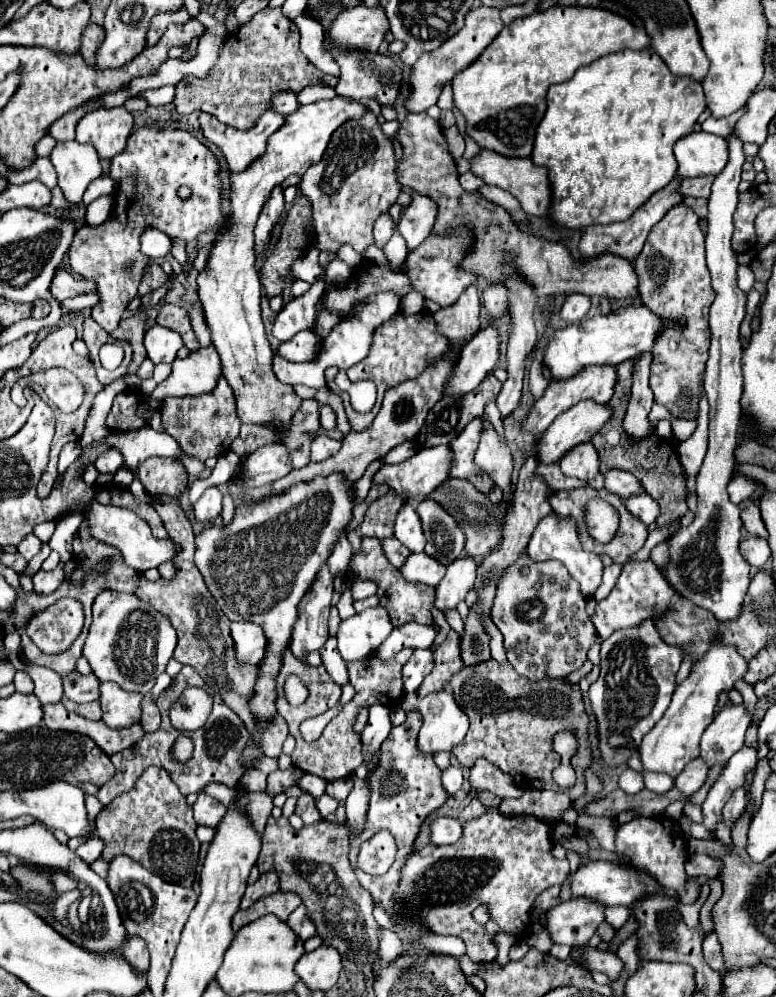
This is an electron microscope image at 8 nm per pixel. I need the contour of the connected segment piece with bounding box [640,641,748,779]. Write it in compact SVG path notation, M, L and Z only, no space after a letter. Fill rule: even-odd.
M714 643L714 647L694 665L688 679L676 687L670 707L664 717L654 725L654 729L644 737L640 745L640 759L648 771L666 773L676 779L682 769L694 761L700 753L700 737L706 727L714 721L714 707L718 703L720 691L730 691L738 679L746 673L746 661L738 655L734 647Z

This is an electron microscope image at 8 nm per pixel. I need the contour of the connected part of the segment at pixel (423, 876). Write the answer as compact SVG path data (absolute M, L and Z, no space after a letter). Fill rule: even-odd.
M484 813L480 819L474 819L464 827L462 837L454 845L426 845L424 849L410 853L406 865L402 867L398 893L394 893L394 917L402 921L422 921L436 935L456 935L466 943L466 953L472 961L490 963L496 959L496 945L492 943L492 937L498 931L510 931L516 935L524 933L530 923L530 907L534 899L550 885L562 885L568 873L568 861L552 857L550 829L544 821L530 815L506 817L500 813ZM478 905L486 905L490 915L488 923L482 927L472 917L472 911Z

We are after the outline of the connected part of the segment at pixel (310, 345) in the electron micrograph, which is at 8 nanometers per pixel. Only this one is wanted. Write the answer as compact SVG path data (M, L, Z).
M302 331L288 343L280 343L278 355L290 361L310 361L312 357L316 357L318 343L320 339L312 331Z

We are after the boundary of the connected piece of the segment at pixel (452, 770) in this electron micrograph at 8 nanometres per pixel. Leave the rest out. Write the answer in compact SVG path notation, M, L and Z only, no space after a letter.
M450 765L446 771L442 771L442 783L450 795L462 789L462 769Z

